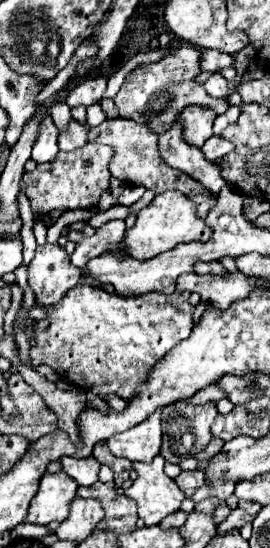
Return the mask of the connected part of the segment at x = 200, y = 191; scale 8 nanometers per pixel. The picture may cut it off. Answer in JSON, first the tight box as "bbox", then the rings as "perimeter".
{"bbox":[59,118,217,216],"perimeter":[[[115,118],[115,120],[105,120],[99,126],[89,126],[89,124],[81,124],[77,120],[69,120],[67,128],[59,134],[59,150],[69,152],[75,148],[81,148],[87,142],[103,142],[109,144],[115,154],[113,160],[109,164],[109,172],[119,178],[121,182],[127,182],[131,186],[143,186],[147,190],[153,190],[155,194],[161,194],[165,190],[179,190],[183,192],[189,200],[195,202],[199,216],[207,216],[207,212],[215,206],[217,198],[211,196],[211,192],[207,192],[207,188],[203,188],[197,180],[189,178],[187,174],[169,168],[167,164],[163,164],[159,150],[157,150],[157,136],[155,132],[151,132],[151,128],[147,128],[145,124],[135,124],[133,120],[123,120],[123,118]]]}

